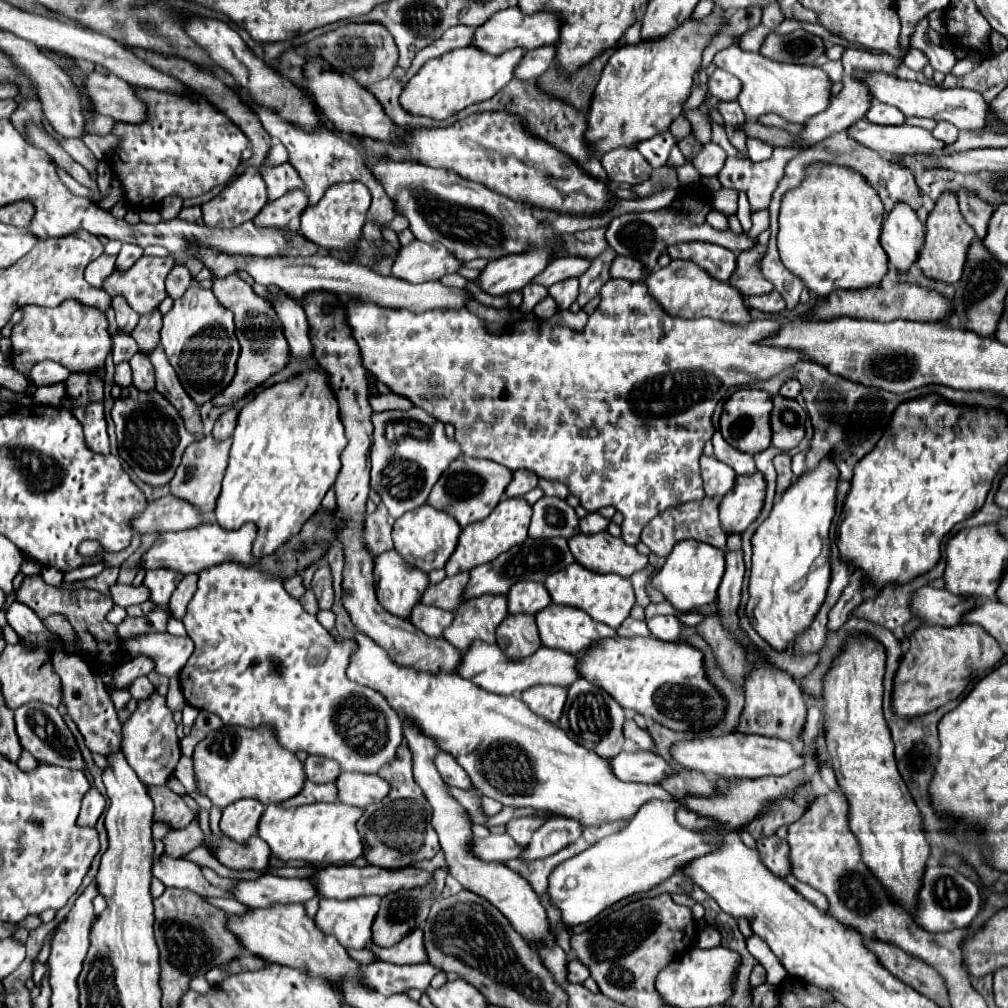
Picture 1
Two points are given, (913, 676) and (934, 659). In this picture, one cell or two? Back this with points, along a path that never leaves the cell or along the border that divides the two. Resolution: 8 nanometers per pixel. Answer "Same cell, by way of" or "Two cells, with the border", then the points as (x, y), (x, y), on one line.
Same cell, by way of (912, 673)

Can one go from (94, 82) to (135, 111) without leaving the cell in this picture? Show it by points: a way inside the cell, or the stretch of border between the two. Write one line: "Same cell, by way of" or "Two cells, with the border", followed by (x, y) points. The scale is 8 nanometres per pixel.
Same cell, by way of (118, 89)

